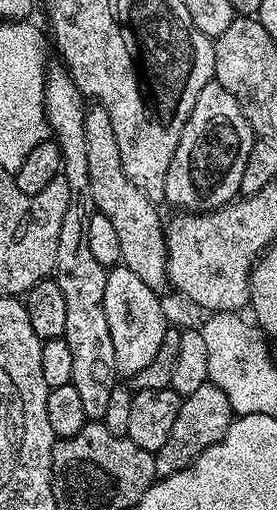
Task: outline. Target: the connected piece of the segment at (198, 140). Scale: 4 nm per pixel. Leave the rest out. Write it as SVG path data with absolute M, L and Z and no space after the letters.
M214 82L207 84L197 102L193 102L193 114L181 130L173 162L165 182L166 203L179 206L226 206L240 195L241 174L245 162L249 162L249 150L256 134L249 126L237 98L225 90L225 86Z

